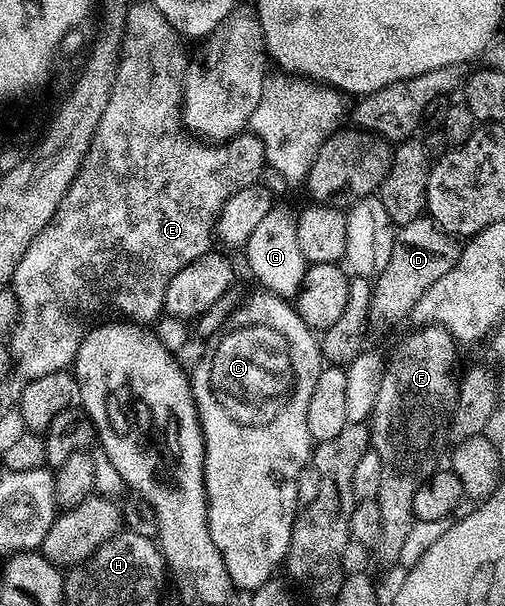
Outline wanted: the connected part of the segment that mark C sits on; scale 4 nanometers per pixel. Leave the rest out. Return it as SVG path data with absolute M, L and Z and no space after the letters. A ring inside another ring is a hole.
M272 293L253 295L242 302L237 310L225 320L223 330L216 336L215 341L206 346L203 357L197 367L192 368L191 382L193 385L193 400L197 406L197 416L201 418L201 435L205 439L205 497L209 500L209 528L211 541L219 549L223 557L223 565L227 565L227 573L234 587L238 589L256 589L272 580L273 570L284 564L285 554L289 548L293 521L299 514L297 507L297 482L301 479L301 470L311 463L314 441L307 429L307 404L311 401L311 393L315 390L315 381L323 366L323 358L316 334L306 325L292 302L281 299Z

